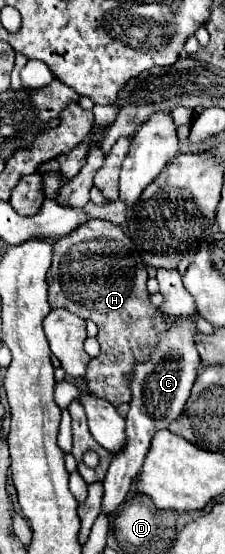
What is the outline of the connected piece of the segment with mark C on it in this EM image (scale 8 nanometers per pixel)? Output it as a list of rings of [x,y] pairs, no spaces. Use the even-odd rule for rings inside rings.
[[[157,269],[157,281],[159,281],[159,291],[165,297],[163,303],[163,311],[177,317],[177,323],[169,329],[165,329],[159,337],[157,349],[153,351],[151,359],[147,363],[135,365],[133,367],[133,375],[129,379],[131,383],[131,409],[127,413],[127,445],[123,447],[121,453],[113,455],[113,463],[107,471],[107,477],[103,481],[103,505],[101,505],[101,513],[113,515],[117,511],[117,507],[125,501],[133,479],[139,475],[139,469],[143,465],[143,457],[147,455],[147,449],[151,445],[151,437],[159,431],[159,429],[167,429],[171,421],[175,421],[177,417],[183,415],[193,381],[197,377],[197,369],[199,369],[199,353],[195,349],[195,323],[191,321],[191,317],[195,315],[195,303],[191,293],[187,293],[187,289],[183,287],[181,275],[177,273],[177,269]]]

